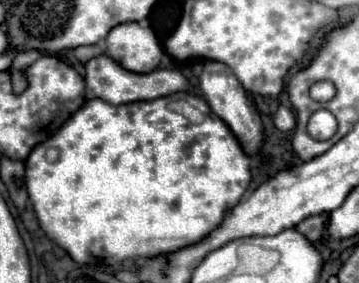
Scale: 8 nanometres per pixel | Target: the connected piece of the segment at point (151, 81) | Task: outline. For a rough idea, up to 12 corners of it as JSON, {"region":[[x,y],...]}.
{"region":[[107,55],[85,65],[85,99],[133,103],[189,93],[175,69],[131,73]]}

